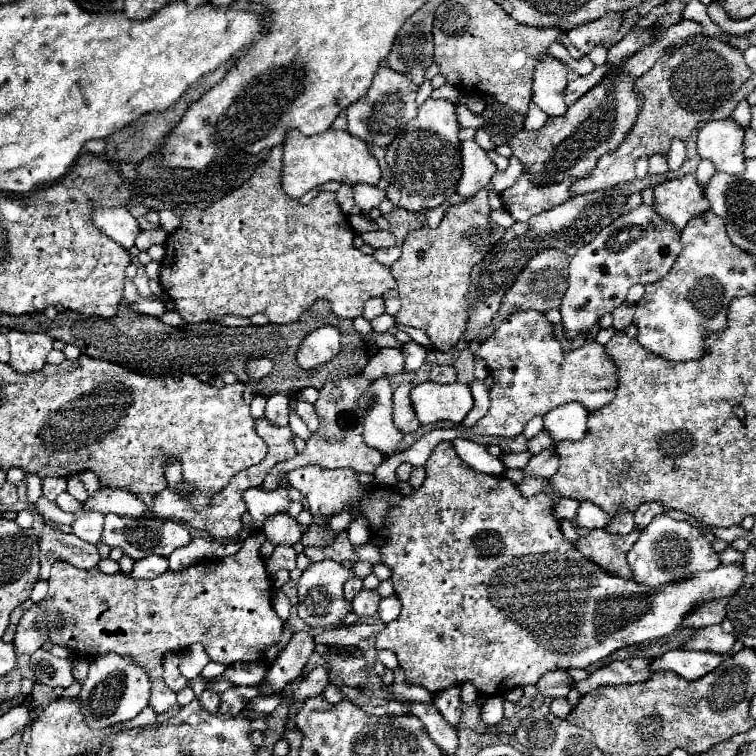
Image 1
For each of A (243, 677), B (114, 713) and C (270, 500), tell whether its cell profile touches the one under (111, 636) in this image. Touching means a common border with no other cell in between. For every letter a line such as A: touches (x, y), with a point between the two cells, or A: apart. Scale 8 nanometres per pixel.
A: touches (245, 662)
B: touches (130, 659)
C: touches (249, 535)

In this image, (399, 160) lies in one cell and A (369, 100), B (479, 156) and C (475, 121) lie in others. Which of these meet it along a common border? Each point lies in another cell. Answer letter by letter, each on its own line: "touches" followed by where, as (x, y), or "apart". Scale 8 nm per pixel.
A: touches (405, 126)
B: touches (461, 165)
C: touches (456, 116)

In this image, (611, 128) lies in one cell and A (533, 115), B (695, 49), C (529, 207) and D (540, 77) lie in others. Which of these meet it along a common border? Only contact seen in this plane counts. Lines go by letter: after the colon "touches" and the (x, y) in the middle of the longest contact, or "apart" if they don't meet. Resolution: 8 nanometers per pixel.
A: touches (536, 129)
B: touches (625, 137)
C: touches (546, 185)
D: touches (559, 115)

